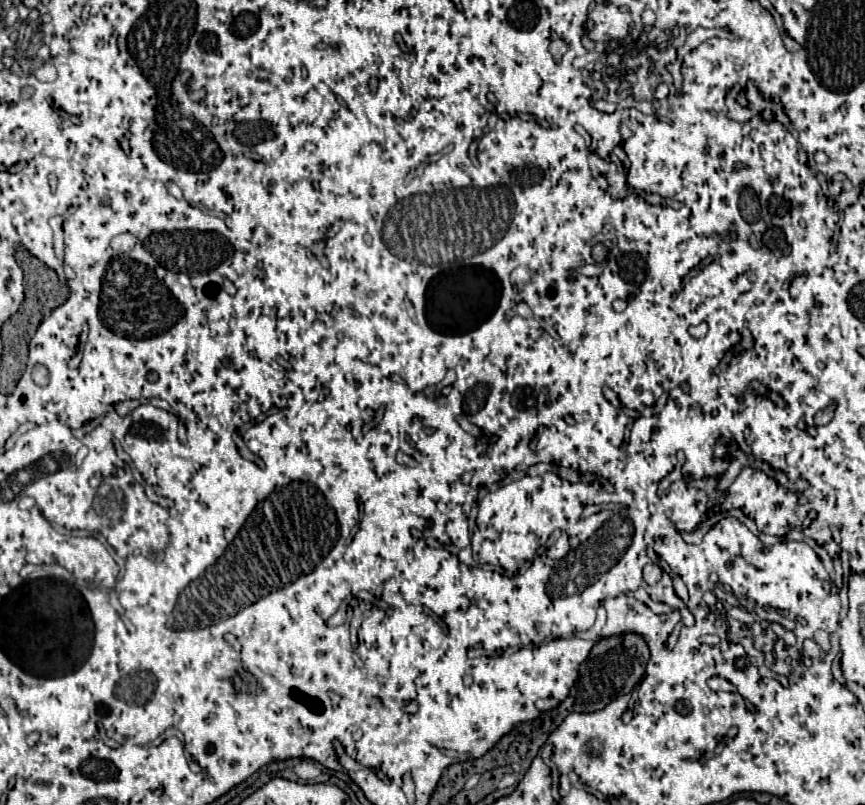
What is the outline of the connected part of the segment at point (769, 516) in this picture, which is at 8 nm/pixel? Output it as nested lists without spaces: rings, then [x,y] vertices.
[[[743,470],[737,478],[737,482],[731,484],[731,488],[721,496],[721,502],[717,506],[717,510],[733,510],[733,508],[741,508],[745,510],[745,514],[749,514],[757,526],[765,526],[765,534],[771,536],[785,536],[789,530],[793,530],[795,526],[801,526],[801,518],[797,514],[799,508],[799,498],[797,494],[789,494],[787,490],[783,490],[773,478],[769,478],[767,474],[759,472],[759,470]]]

